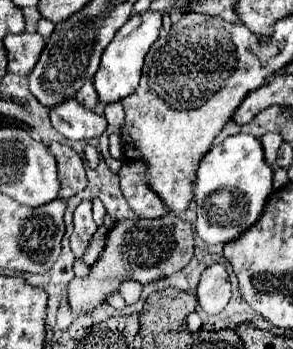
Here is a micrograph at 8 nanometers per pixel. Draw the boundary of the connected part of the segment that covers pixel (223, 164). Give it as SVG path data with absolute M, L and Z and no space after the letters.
M235 134L229 136L223 144L213 146L201 160L195 180L195 202L197 202L197 234L205 244L227 244L229 240L235 240L251 228L267 202L267 198L273 192L273 168L267 164L263 154L263 144L251 134Z

